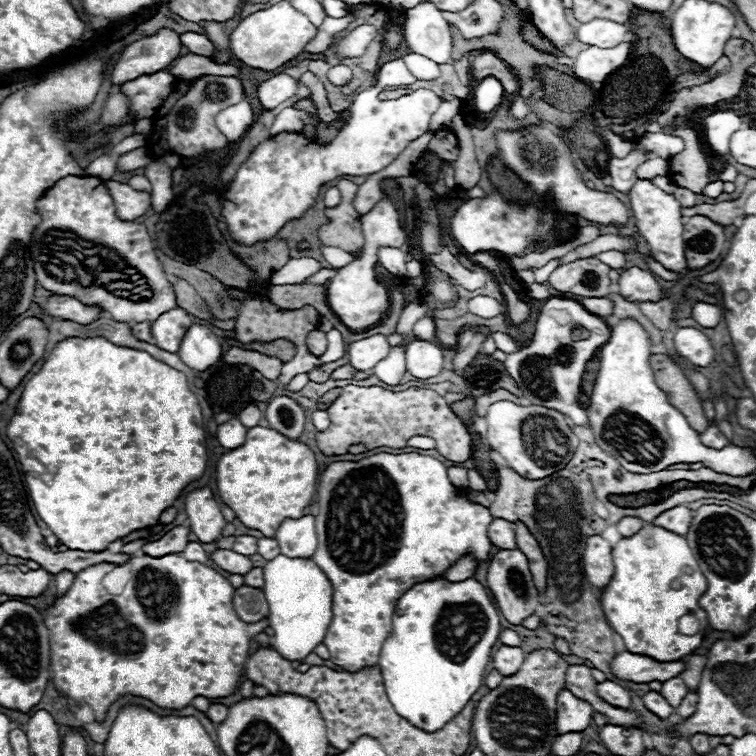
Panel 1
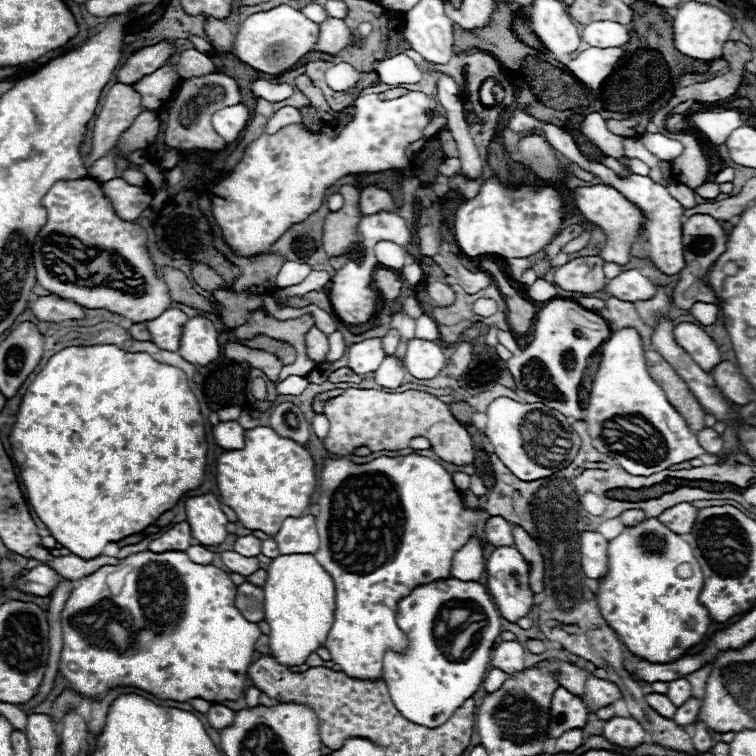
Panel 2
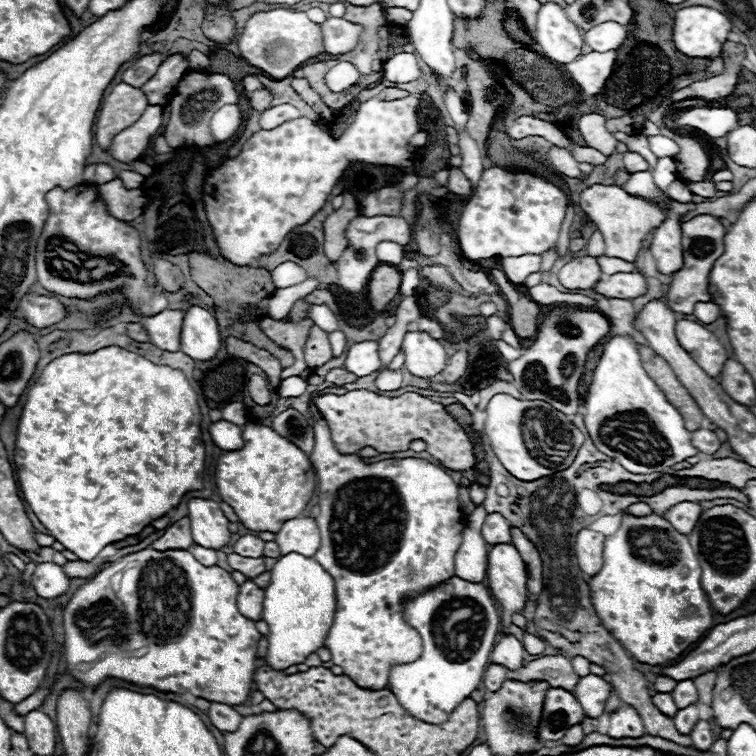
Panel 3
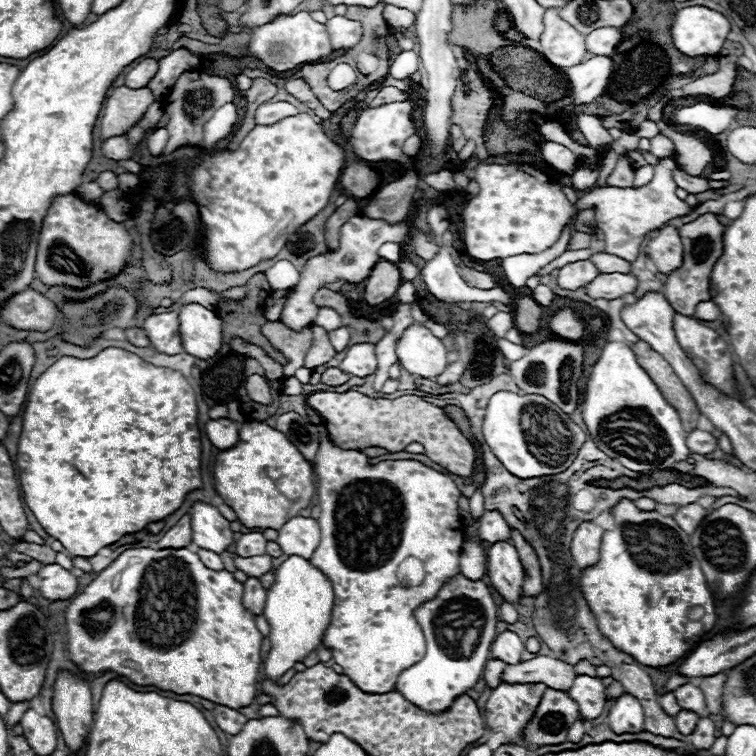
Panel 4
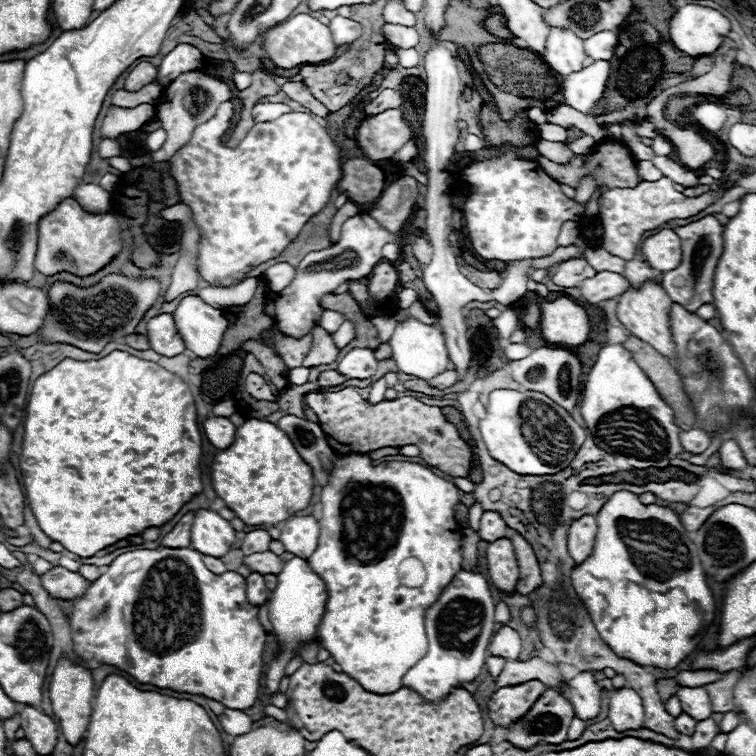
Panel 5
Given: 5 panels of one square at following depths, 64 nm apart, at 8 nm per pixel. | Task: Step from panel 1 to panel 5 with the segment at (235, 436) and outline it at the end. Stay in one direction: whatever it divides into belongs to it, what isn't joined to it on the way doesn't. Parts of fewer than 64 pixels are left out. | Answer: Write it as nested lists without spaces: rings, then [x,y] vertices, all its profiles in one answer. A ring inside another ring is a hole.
[[[206,418],[204,420],[204,432],[206,438],[210,440],[210,444],[214,444],[216,448],[224,448],[232,444],[232,438],[236,436],[236,426],[228,420],[228,418]]]

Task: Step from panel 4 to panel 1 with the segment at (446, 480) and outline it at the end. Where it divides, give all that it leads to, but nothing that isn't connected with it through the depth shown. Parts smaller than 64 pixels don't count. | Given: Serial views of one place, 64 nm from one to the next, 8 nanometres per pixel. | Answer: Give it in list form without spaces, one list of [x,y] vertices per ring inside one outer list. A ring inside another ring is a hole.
[[[314,410],[312,414],[312,424],[316,426],[316,430],[326,430],[330,426],[330,416],[326,410]],[[382,452],[360,462],[334,462],[319,475],[317,495],[320,506],[316,516],[318,548],[312,560],[334,588],[332,622],[324,634],[324,644],[330,650],[330,660],[348,672],[378,662],[384,638],[392,630],[392,610],[404,590],[416,582],[444,574],[468,552],[474,552],[478,562],[490,556],[492,542],[488,538],[488,526],[494,520],[490,510],[470,502],[464,490],[448,480],[446,466],[432,456]]]

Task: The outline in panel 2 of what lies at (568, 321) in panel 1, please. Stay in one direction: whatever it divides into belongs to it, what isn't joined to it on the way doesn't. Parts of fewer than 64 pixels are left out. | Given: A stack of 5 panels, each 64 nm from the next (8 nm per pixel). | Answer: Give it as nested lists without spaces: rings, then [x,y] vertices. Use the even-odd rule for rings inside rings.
[[[552,298],[536,316],[532,342],[520,354],[514,354],[510,360],[506,360],[506,366],[516,380],[516,386],[524,390],[526,402],[542,402],[548,408],[560,410],[564,416],[584,420],[578,402],[578,386],[586,368],[586,360],[604,340],[608,340],[608,336],[610,326],[602,316],[582,308],[574,300]]]

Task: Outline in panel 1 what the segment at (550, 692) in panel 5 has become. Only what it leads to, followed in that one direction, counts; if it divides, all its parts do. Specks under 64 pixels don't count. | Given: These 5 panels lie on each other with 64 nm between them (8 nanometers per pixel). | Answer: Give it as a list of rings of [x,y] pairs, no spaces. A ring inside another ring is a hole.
[[[562,690],[558,694],[558,712],[556,712],[556,728],[558,734],[566,732],[582,732],[590,726],[594,716],[594,708],[576,698],[570,690]]]

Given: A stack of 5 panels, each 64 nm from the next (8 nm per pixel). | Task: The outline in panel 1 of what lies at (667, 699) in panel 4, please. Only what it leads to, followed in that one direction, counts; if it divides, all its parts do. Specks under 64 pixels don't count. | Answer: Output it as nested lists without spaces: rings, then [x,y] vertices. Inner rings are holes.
[[[648,692],[648,694],[644,694],[644,696],[642,696],[642,702],[644,702],[644,706],[646,706],[652,714],[656,714],[656,716],[660,716],[660,718],[668,718],[668,716],[674,712],[674,708],[672,708],[658,692]]]

